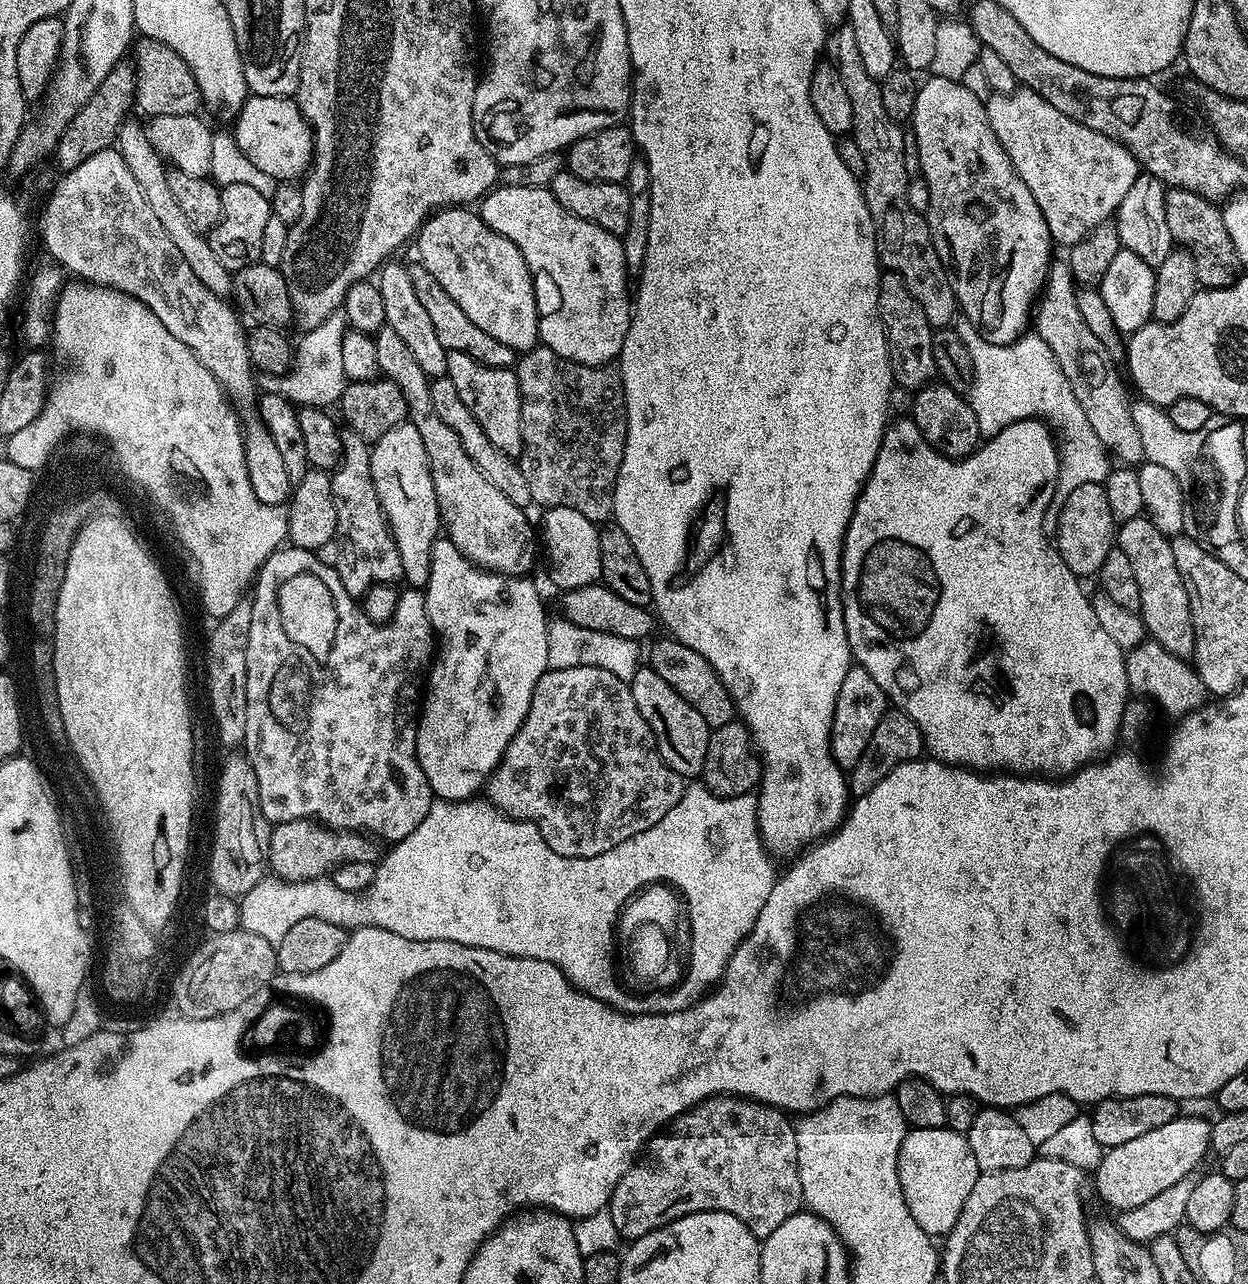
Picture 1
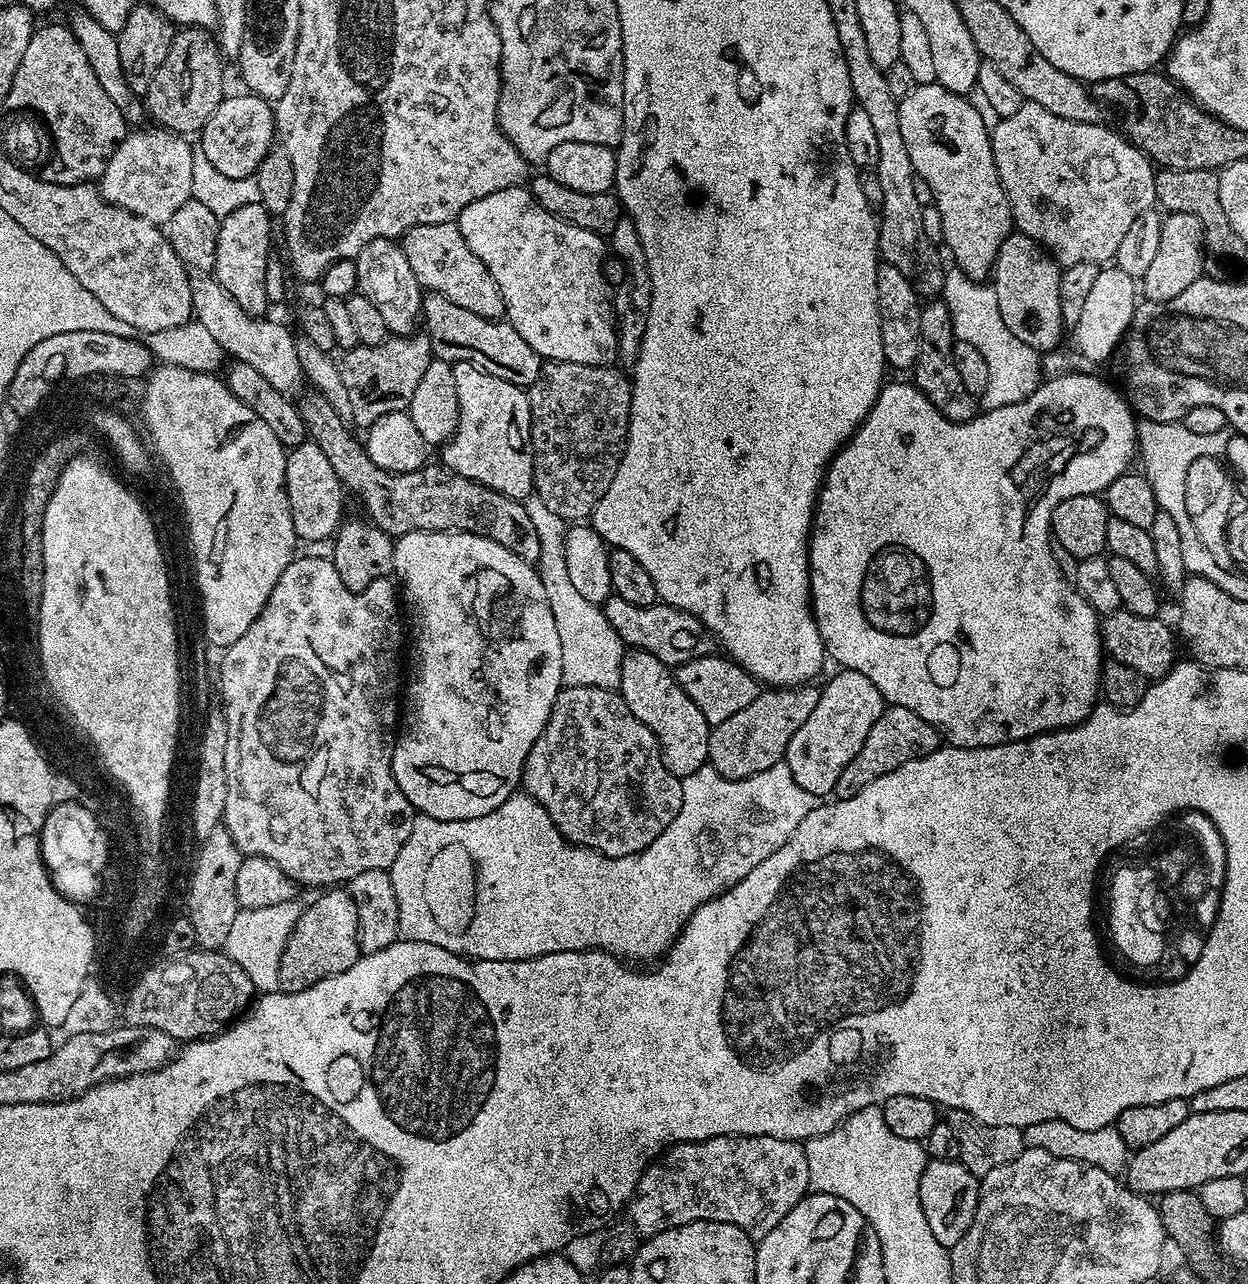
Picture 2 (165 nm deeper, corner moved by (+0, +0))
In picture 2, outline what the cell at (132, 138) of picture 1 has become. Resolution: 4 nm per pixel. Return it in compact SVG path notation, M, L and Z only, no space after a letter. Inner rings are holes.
M196 274L191 277L192 282L192 311L195 323L206 326L214 337L214 342L222 346L222 350L233 361L254 366L274 390L285 394L293 394L305 383L304 371L298 360L296 349L297 337L284 324L276 320L251 316L230 294L208 274Z

